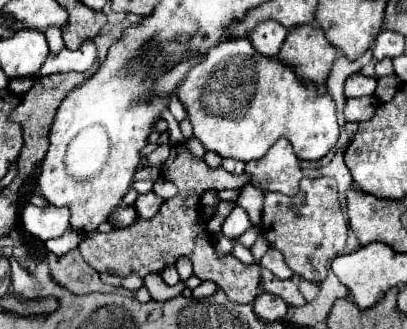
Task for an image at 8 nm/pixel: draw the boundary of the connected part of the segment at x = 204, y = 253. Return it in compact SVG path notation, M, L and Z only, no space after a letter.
M172 146L170 158L162 164L162 176L178 186L178 194L162 204L158 214L152 220L136 220L126 228L116 228L108 234L90 234L80 242L82 258L94 266L98 272L116 274L126 278L136 274L140 278L162 272L166 266L174 266L178 258L186 256L194 264L194 274L200 280L216 282L230 300L234 302L252 302L258 296L260 286L260 266L258 264L242 264L234 256L218 258L214 252L214 244L208 238L204 226L198 224L200 198L206 190L226 190L226 188L242 188L250 182L248 174L234 176L224 168L210 168L204 160L194 158L184 146Z

